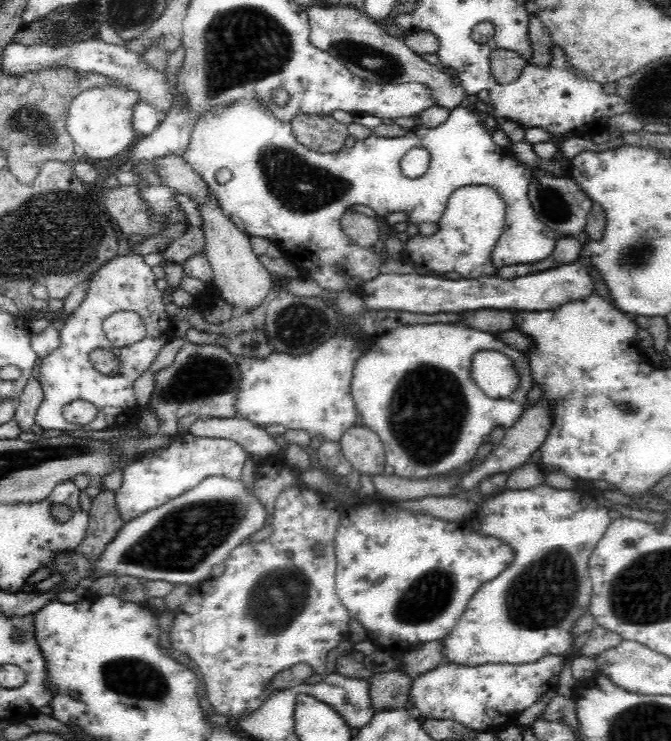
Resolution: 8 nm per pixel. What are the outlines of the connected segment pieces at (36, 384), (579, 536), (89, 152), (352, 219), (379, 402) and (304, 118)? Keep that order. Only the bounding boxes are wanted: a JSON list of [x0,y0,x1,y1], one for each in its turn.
[[14,373,43,432],[443,484,613,664],[67,85,139,165],[341,209,378,249],[351,323,534,479],[291,114,350,154]]

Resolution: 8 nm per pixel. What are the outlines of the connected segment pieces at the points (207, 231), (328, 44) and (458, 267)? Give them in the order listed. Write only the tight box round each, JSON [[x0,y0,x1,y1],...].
[[198,191,275,314],[306,3,466,110],[402,185,506,279]]

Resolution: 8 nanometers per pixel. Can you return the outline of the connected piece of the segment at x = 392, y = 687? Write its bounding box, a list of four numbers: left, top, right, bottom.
[370,669,413,714]

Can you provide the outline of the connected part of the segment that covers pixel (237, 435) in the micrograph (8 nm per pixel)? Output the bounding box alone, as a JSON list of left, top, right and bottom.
[188,416,286,458]

